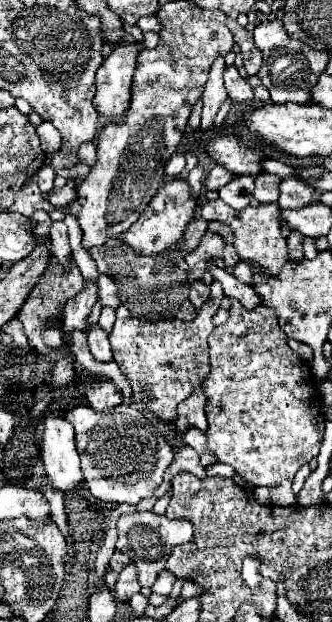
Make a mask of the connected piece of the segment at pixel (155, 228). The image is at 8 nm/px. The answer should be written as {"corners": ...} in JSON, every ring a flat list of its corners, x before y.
{"corners":[[182,178,166,182,158,194,152,198,152,202,146,206,146,210,140,214,138,222,130,226,128,232,122,234,122,240,132,246,136,252,142,254,158,254,166,248,172,248,184,238,184,230,188,222,194,218,194,212,198,208,198,198,190,192,190,184]]}

